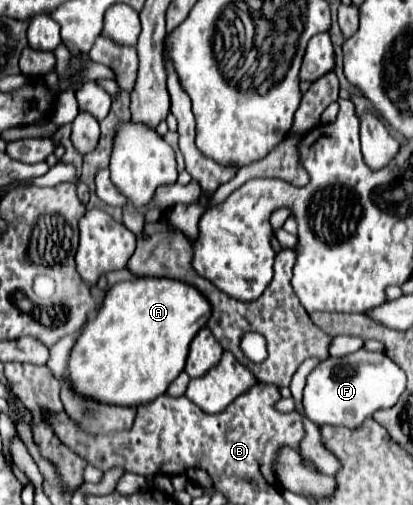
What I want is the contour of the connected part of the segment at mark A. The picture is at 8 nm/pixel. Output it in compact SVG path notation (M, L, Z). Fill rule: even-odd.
M170 278L114 284L70 350L66 366L70 388L78 396L108 406L150 404L184 370L188 346L208 318L208 300L190 284Z

